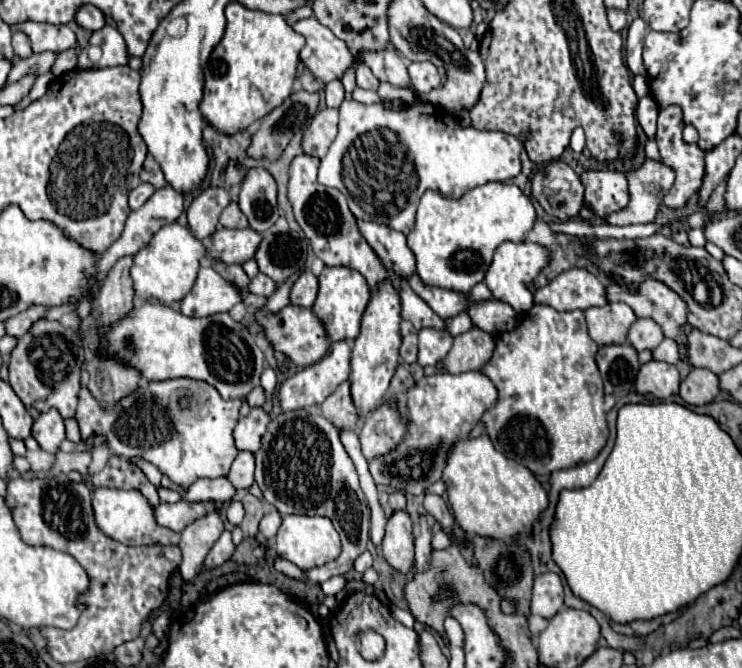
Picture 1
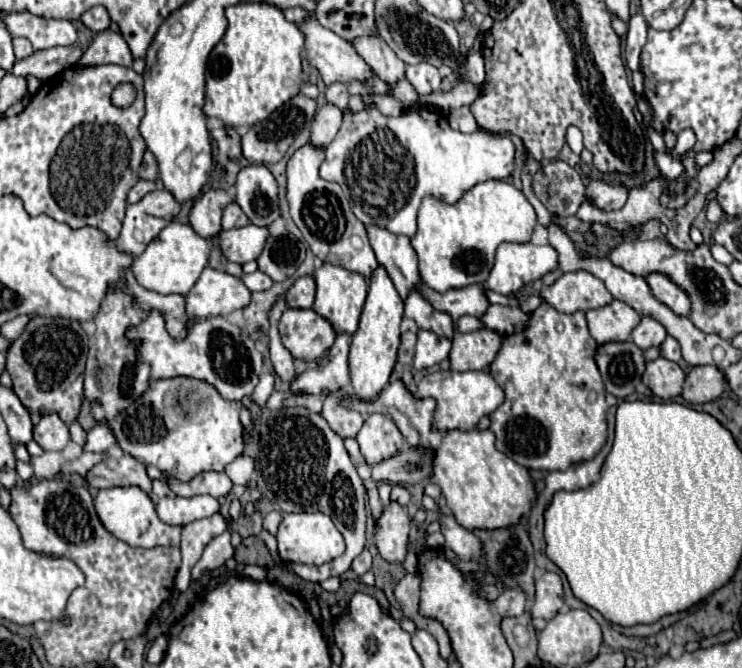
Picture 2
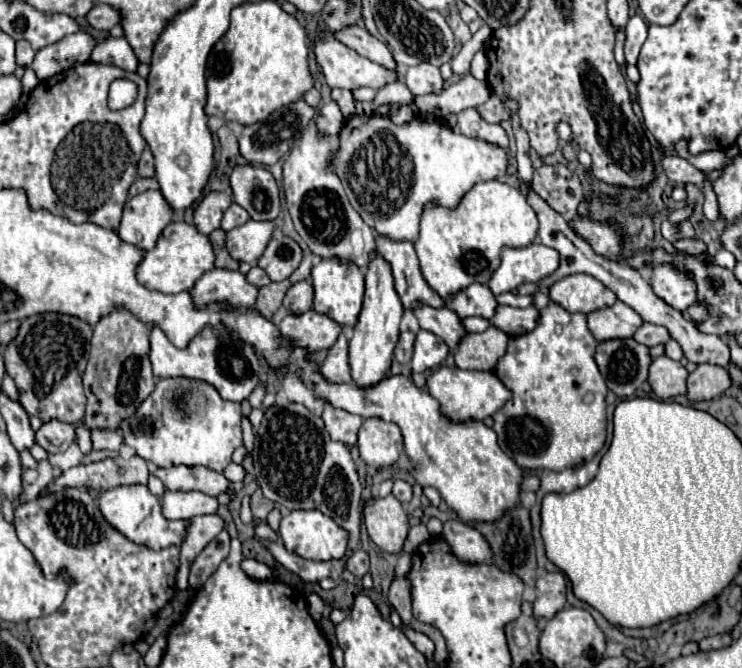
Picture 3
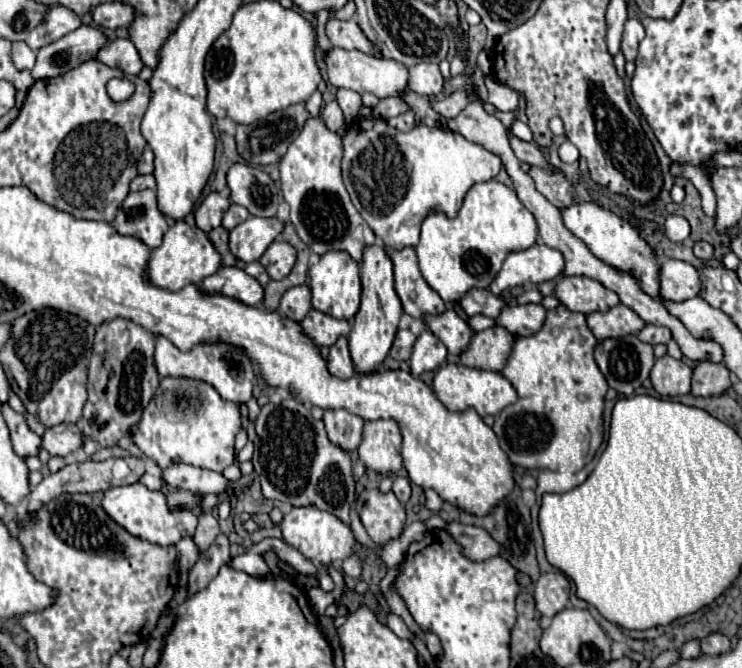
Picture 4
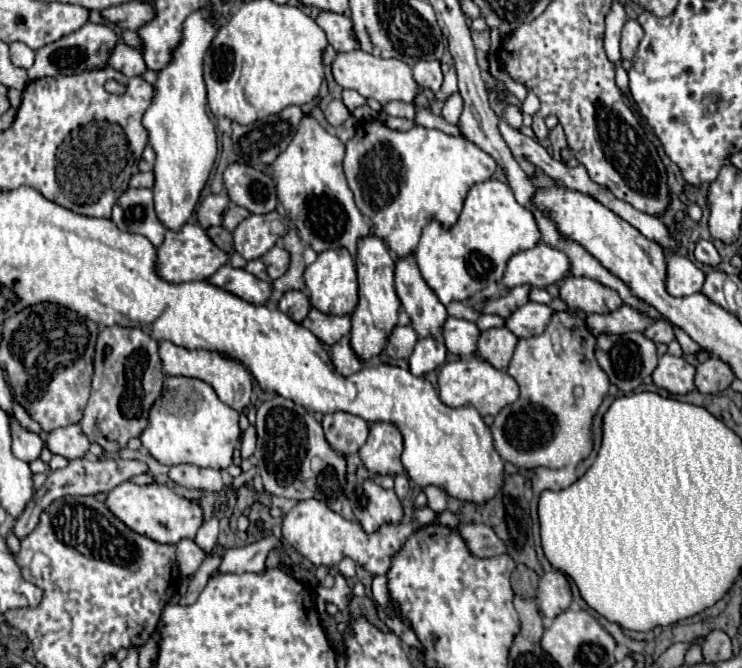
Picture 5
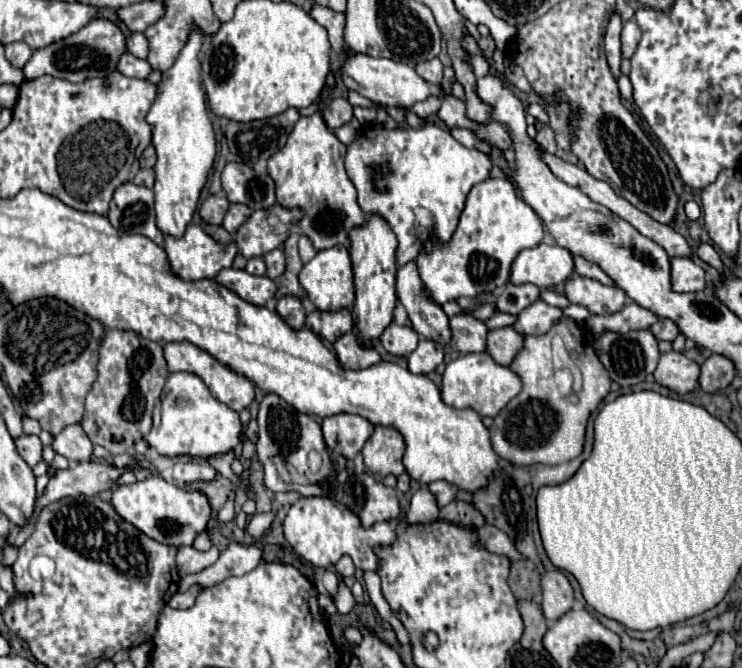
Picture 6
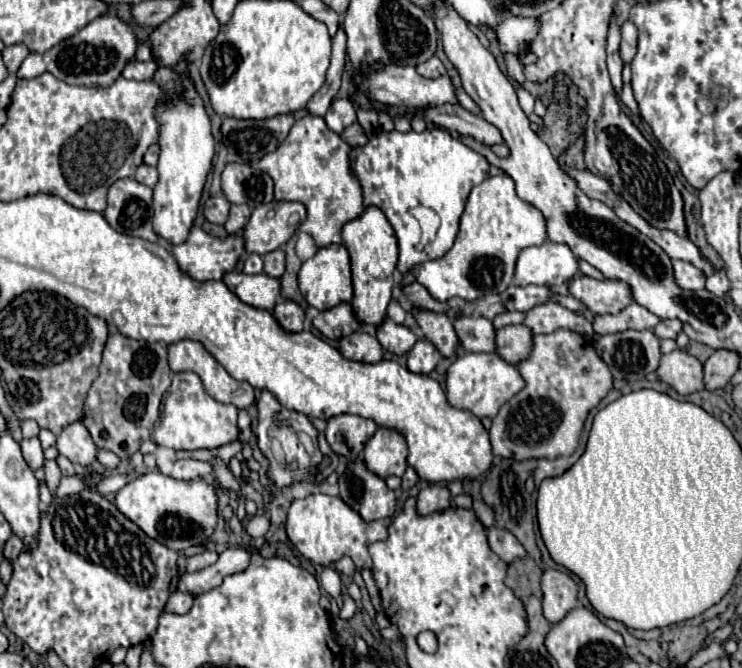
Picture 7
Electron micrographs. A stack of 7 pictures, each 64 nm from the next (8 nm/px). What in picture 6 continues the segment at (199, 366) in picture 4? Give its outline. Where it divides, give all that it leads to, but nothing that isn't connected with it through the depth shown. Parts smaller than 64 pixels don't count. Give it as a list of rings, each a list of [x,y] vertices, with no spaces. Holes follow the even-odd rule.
[[[170,342],[170,344],[164,344],[164,358],[168,362],[168,370],[170,372],[190,372],[190,374],[200,376],[206,382],[206,386],[210,388],[212,396],[216,400],[220,400],[222,404],[230,406],[236,412],[248,408],[250,402],[254,400],[254,384],[246,376],[234,372],[232,368],[228,368],[222,362],[218,362],[214,356],[210,356],[206,350],[202,350],[202,348],[194,346],[194,344],[188,344],[188,342],[180,342],[180,344],[178,342]]]

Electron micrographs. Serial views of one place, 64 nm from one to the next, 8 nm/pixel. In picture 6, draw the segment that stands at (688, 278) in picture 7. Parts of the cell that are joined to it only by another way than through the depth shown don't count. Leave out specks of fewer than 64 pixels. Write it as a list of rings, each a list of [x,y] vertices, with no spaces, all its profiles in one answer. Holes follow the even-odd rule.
[[[672,258],[672,290],[674,292],[698,292],[706,288],[704,270],[690,258]]]

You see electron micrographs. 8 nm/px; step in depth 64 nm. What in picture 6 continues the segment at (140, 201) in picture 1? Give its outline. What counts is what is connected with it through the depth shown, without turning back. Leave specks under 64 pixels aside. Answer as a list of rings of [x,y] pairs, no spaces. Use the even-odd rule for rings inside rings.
[[[144,168],[144,170],[140,170],[140,172],[136,174],[136,178],[134,178],[134,184],[152,188],[152,184],[154,184],[154,170],[152,170],[152,168]]]

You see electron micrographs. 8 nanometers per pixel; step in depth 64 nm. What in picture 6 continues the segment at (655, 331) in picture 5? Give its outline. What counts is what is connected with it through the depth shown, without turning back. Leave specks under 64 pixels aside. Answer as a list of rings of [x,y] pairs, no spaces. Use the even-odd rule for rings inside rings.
[[[662,318],[650,328],[650,332],[656,336],[656,340],[668,340],[668,342],[672,342],[680,334],[672,320],[662,320]]]

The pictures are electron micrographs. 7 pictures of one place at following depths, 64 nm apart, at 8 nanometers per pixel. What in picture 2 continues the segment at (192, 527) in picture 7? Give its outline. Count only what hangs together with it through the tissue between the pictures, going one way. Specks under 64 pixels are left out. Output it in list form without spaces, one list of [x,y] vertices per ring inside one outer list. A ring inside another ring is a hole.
[[[136,486],[98,490],[98,496],[94,498],[94,508],[104,528],[112,536],[116,536],[118,540],[130,546],[154,548],[154,546],[178,546],[180,544],[180,528],[160,522],[160,518],[156,516],[154,500]]]

